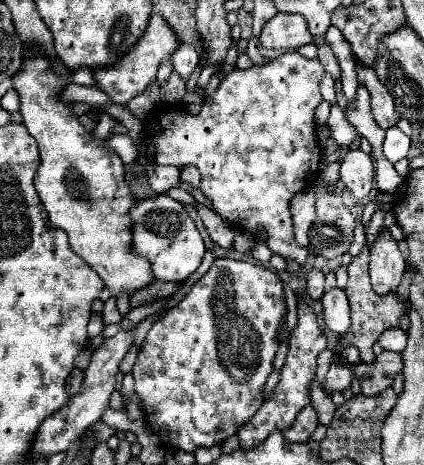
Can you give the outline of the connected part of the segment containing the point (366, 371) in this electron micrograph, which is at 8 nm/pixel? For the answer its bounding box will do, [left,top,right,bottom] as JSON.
[353,351,403,397]

